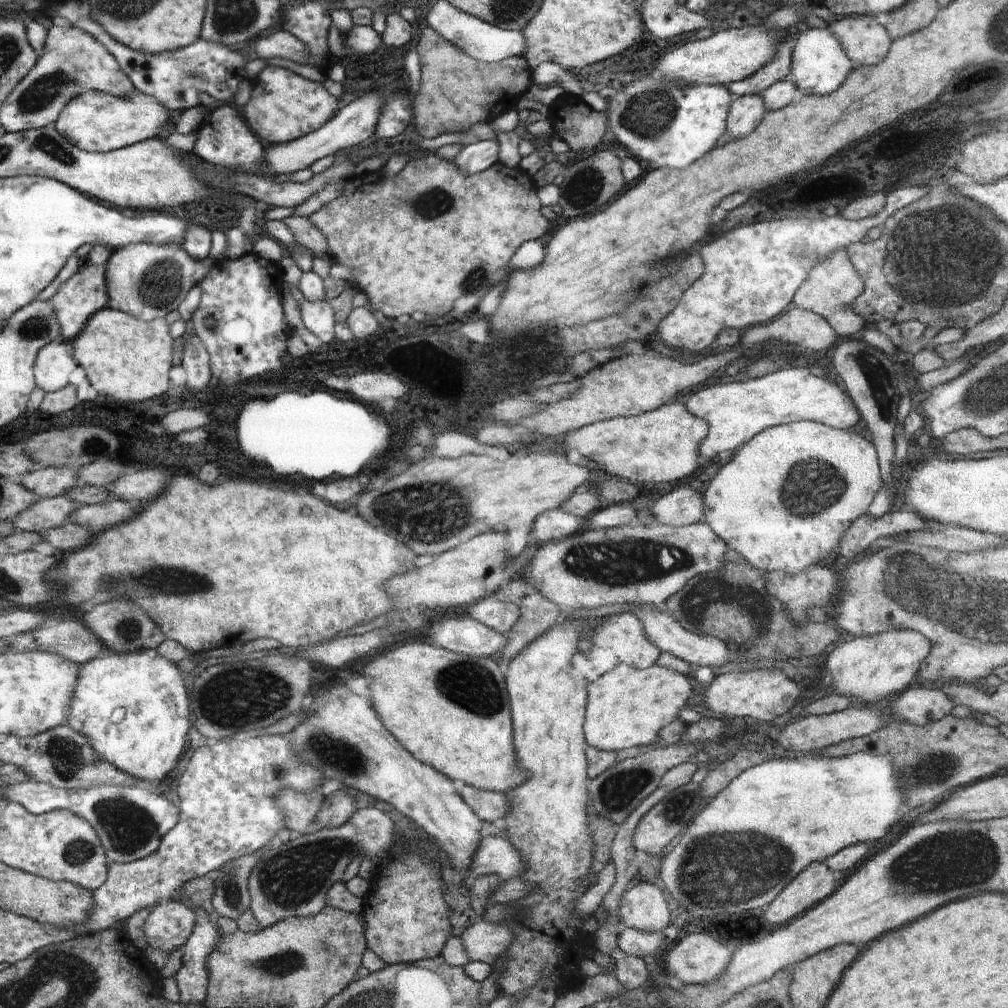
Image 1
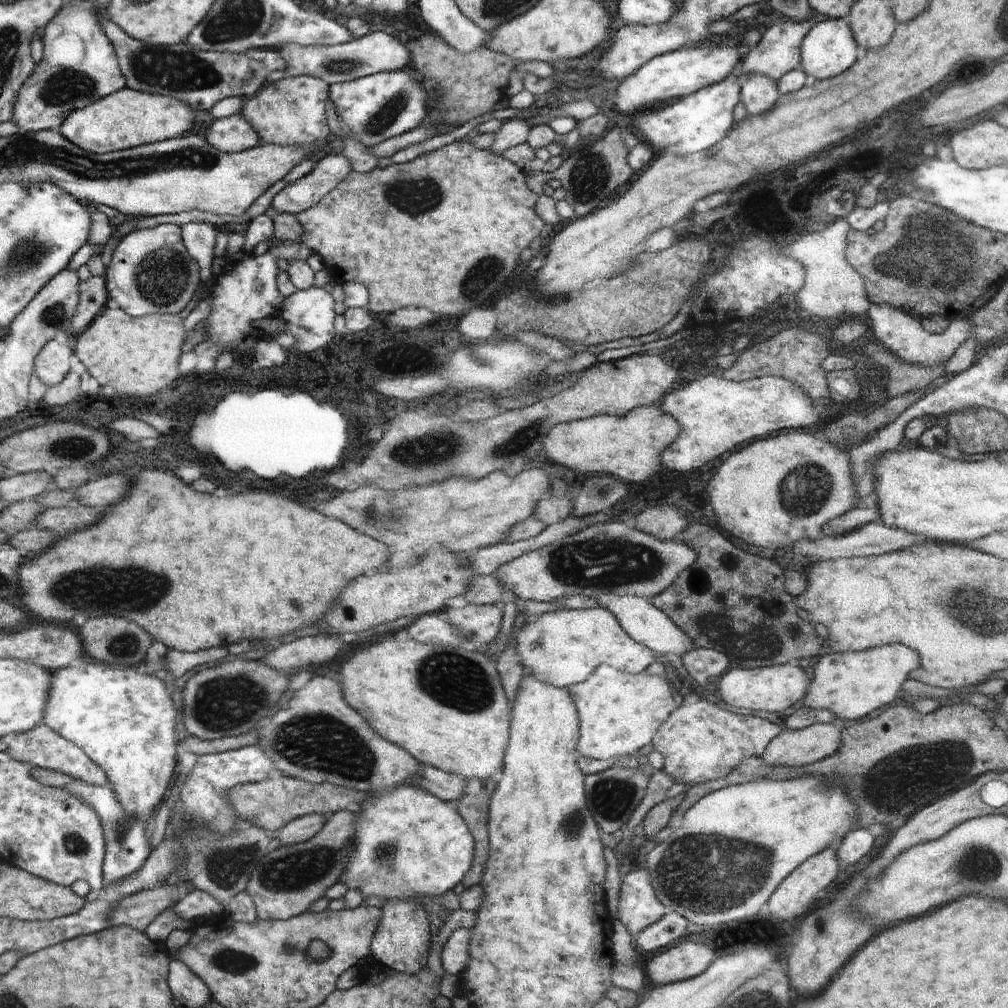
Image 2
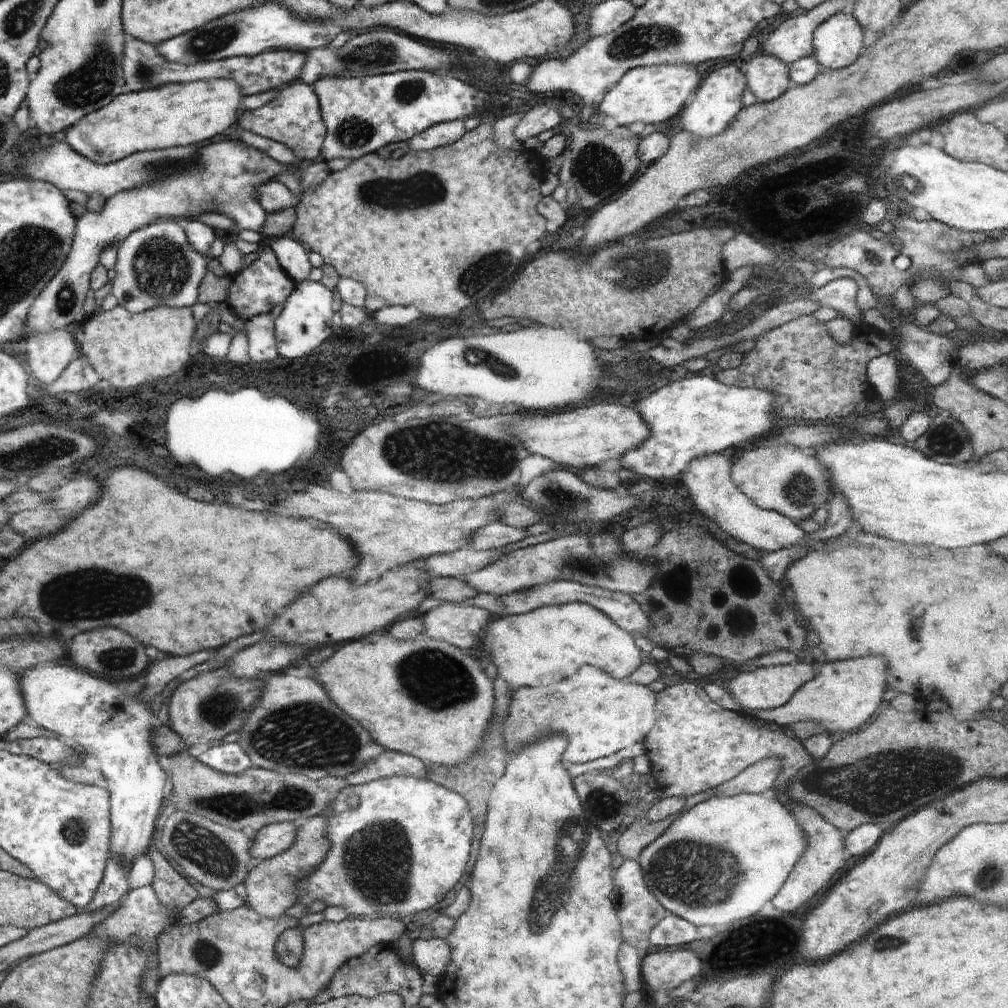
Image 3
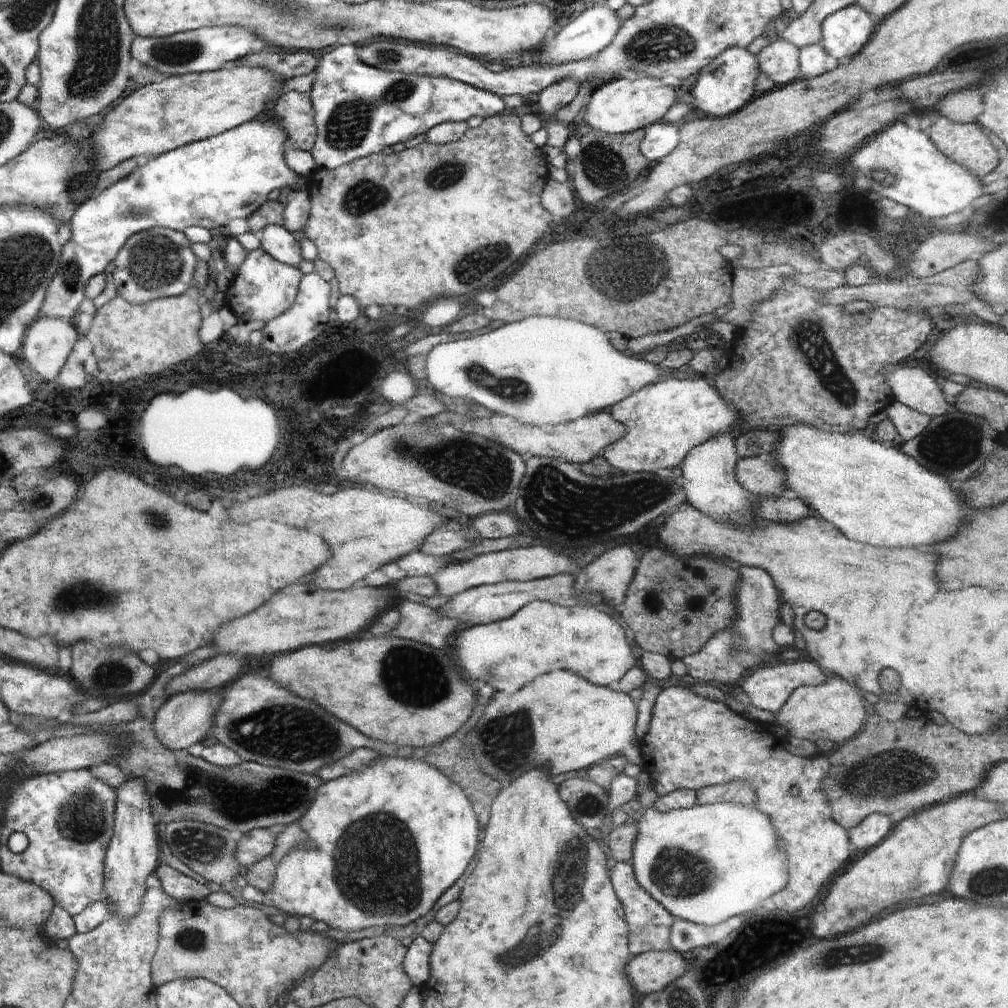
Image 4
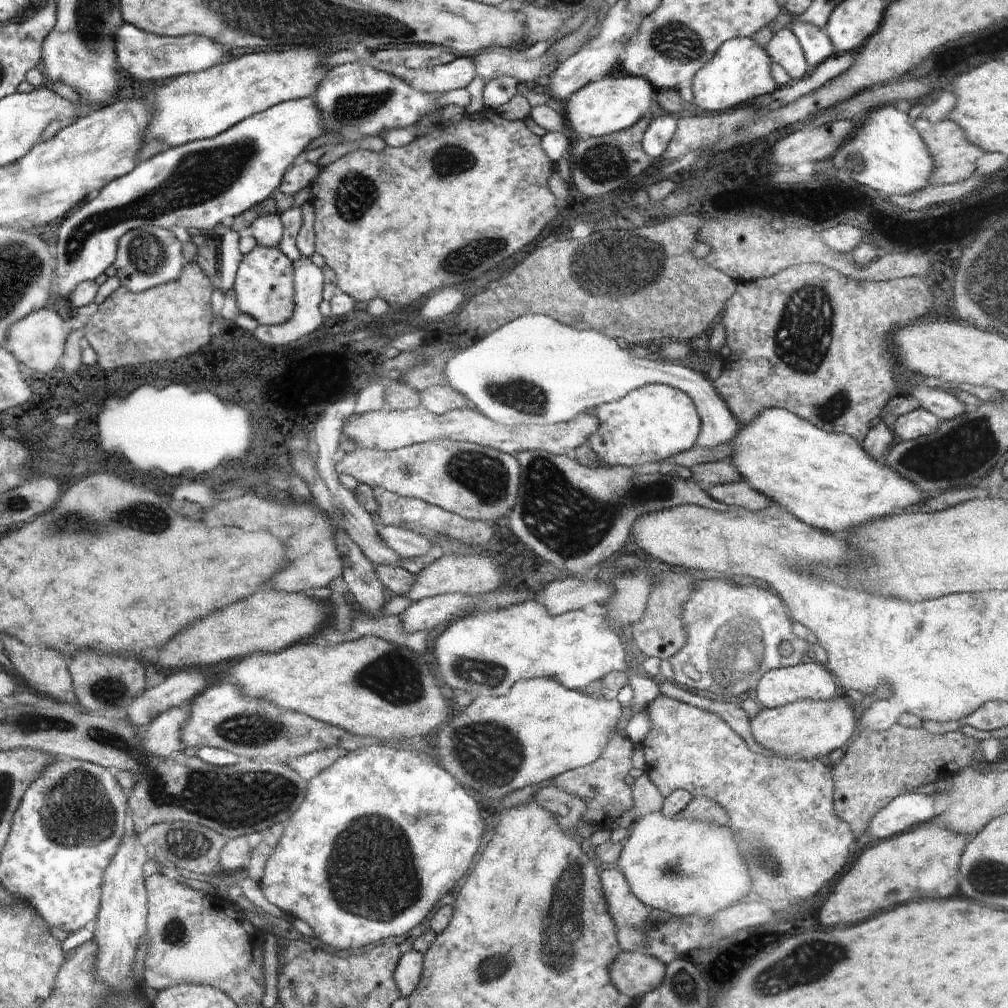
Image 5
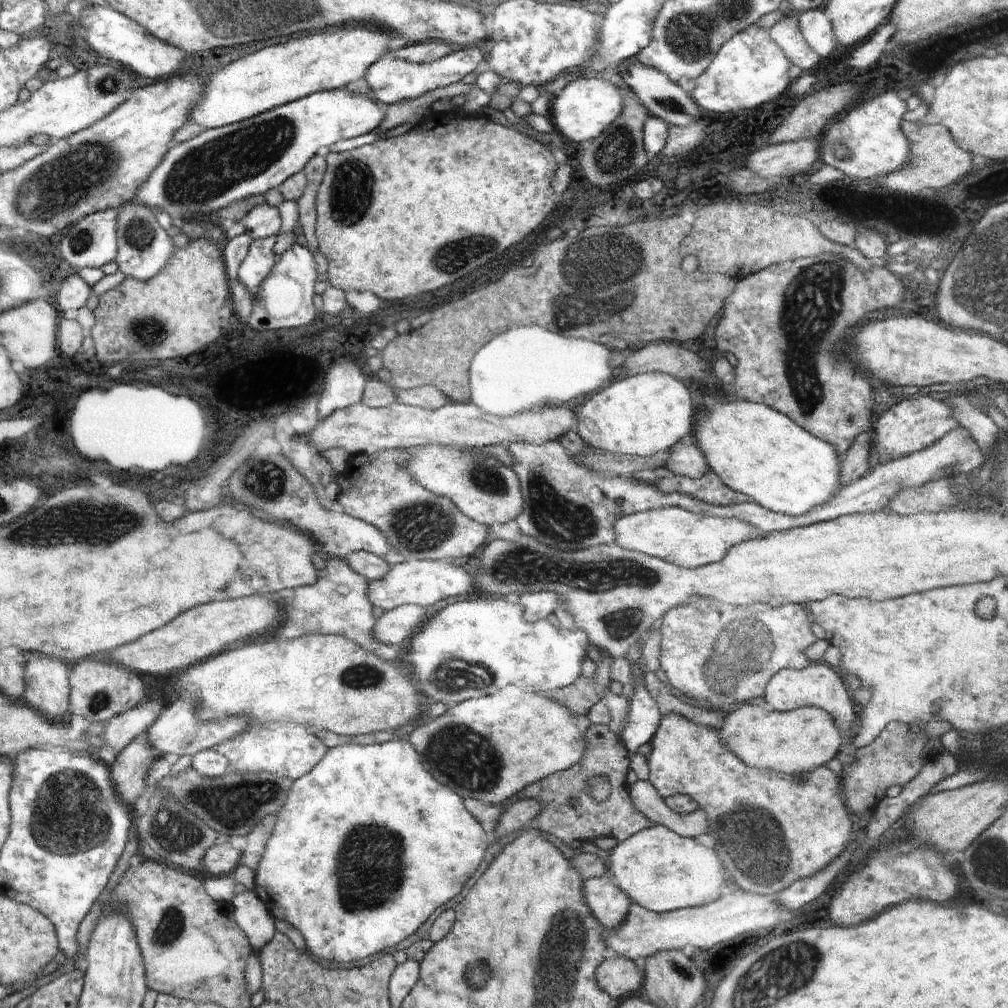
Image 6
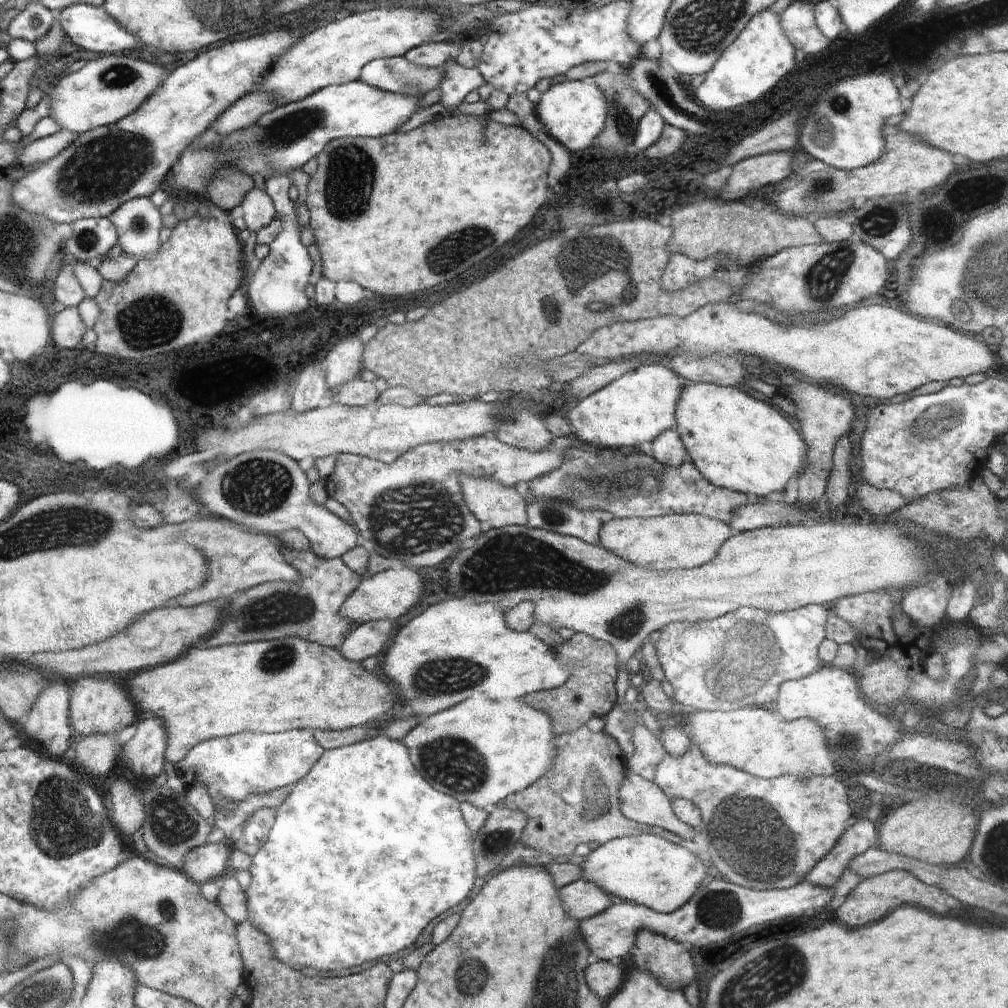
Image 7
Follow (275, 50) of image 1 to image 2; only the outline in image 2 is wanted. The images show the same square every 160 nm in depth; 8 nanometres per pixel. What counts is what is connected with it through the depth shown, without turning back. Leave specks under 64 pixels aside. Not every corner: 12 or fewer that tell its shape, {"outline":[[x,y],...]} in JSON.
{"outline":[[381,31],[336,46],[278,49],[282,77],[330,86],[400,71],[411,55]]}

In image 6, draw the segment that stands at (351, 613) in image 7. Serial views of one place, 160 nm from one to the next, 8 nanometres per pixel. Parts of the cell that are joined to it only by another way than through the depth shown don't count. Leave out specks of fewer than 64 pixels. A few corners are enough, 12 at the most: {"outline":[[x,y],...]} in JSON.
{"outline":[[406,559],[369,581],[374,608],[469,597],[458,566]]}

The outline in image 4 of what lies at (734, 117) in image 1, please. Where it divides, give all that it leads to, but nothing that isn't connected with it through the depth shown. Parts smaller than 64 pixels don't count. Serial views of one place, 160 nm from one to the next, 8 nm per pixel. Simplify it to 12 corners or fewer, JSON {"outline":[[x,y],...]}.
{"outline":[[779,38],[757,54],[780,87],[802,79],[799,52]]}

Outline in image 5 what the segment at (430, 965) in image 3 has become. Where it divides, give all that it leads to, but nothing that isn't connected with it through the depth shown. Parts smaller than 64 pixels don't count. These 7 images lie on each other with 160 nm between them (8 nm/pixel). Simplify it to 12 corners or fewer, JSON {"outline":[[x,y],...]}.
{"outline":[[414,949],[402,956],[394,974],[400,997],[417,990],[425,956]]}

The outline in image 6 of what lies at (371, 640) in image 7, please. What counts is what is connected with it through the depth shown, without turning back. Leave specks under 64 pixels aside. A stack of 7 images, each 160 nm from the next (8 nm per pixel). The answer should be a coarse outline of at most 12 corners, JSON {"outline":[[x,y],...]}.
{"outline":[[401,605],[377,618],[373,639],[405,646],[425,622],[424,608]]}

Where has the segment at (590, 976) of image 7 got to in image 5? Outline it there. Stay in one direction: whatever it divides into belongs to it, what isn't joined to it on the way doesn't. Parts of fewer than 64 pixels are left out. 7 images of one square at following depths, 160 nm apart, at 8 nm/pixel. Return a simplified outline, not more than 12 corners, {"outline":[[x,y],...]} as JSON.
{"outline":[[620,950],[610,978],[628,1000],[654,990],[665,964],[644,950]]}

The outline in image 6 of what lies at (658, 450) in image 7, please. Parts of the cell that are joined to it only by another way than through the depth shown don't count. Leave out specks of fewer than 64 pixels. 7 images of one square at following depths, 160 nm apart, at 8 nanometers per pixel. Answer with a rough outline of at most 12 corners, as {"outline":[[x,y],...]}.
{"outline":[[679,440],[666,452],[664,471],[698,478],[709,469],[694,442]]}

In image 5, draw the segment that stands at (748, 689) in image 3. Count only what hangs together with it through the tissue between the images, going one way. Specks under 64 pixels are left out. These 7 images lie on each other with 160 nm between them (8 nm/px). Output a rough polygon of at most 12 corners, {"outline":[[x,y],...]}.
{"outline":[[812,658],[769,670],[752,696],[760,709],[843,693]]}

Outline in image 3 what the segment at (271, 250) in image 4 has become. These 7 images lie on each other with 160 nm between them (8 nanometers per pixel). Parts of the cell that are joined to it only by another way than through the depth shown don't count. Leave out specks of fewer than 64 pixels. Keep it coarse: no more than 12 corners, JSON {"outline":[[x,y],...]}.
{"outline":[[292,235],[276,237],[270,247],[294,280],[309,278],[309,250]]}

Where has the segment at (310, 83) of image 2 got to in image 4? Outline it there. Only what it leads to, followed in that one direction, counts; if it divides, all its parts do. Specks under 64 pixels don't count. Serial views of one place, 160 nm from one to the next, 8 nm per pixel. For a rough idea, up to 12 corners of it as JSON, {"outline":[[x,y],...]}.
{"outline":[[288,91],[265,116],[298,149],[317,142],[312,98]]}

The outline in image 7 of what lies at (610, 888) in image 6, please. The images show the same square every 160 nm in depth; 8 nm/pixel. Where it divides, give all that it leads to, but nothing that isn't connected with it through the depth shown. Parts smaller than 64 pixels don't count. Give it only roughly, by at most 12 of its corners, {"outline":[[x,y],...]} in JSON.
{"outline":[[578,879],[561,888],[569,916],[581,921],[612,906],[600,885]]}

